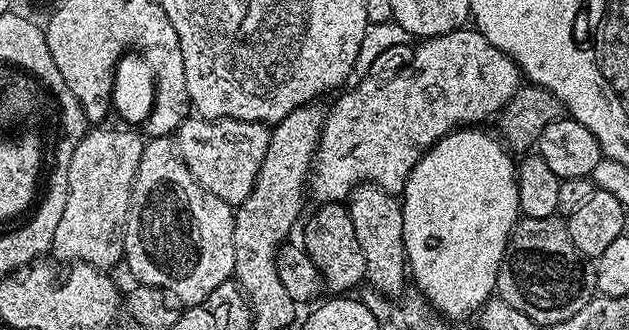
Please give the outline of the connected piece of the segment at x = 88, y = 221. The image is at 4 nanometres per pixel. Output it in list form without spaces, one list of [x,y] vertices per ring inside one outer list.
[[[91,127],[83,134],[83,137],[77,143],[77,147],[73,151],[73,159],[69,159],[69,187],[67,188],[67,202],[65,203],[65,211],[61,211],[61,223],[57,223],[57,231],[53,231],[53,239],[51,240],[50,252],[55,253],[55,257],[59,261],[67,261],[66,263],[82,263],[84,265],[94,265],[97,269],[104,271],[110,270],[110,265],[120,264],[123,261],[123,232],[127,226],[129,219],[129,207],[131,206],[131,192],[133,191],[133,183],[137,175],[137,167],[141,163],[141,155],[143,154],[143,146],[145,137],[142,132],[136,131],[131,127],[121,127],[123,129],[99,129],[103,127]]]

